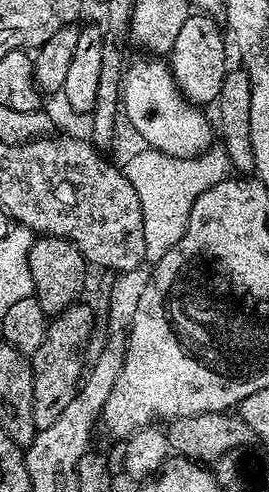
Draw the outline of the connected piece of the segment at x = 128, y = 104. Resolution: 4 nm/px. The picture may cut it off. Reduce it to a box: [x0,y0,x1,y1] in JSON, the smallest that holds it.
[121,60,208,158]

